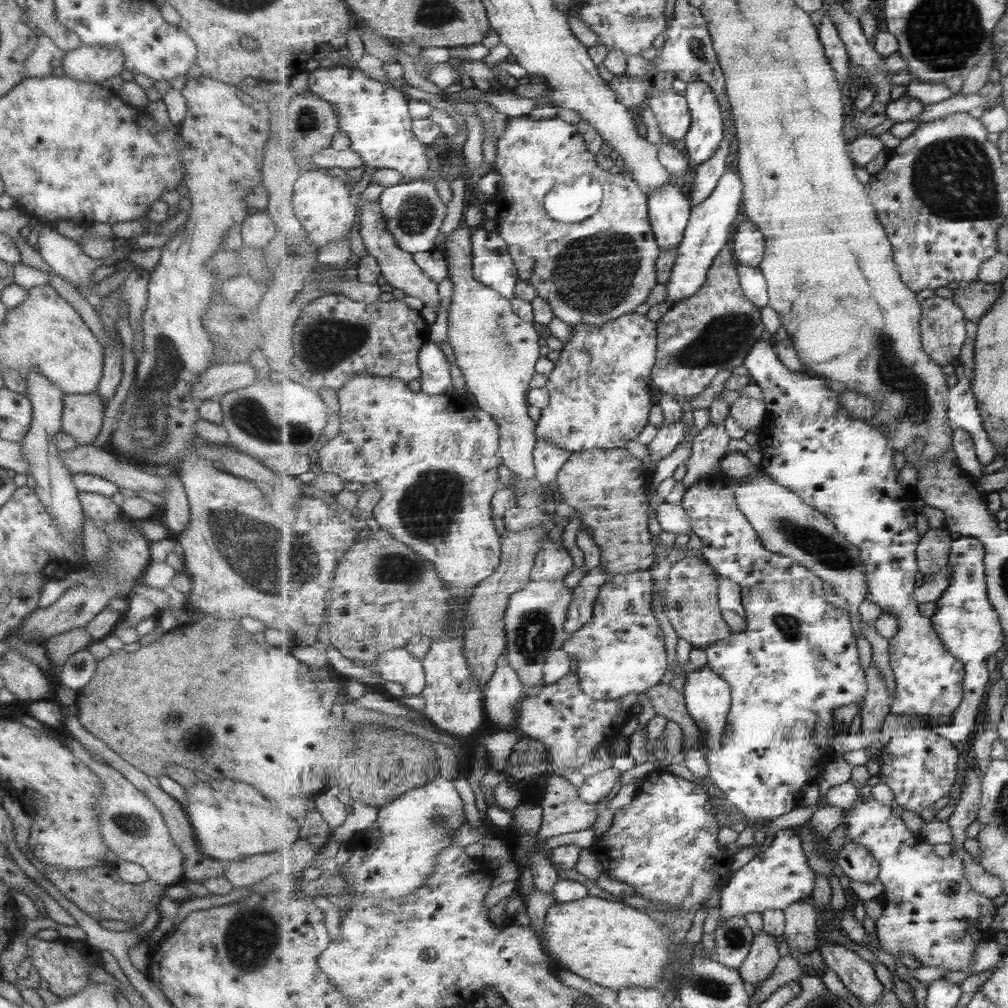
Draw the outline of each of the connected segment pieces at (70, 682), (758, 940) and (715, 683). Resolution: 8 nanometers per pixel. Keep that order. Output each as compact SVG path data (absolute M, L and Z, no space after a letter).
M85 647L83 650L73 653L63 665L58 675L59 684L79 691L86 686L93 676L96 669L96 660Z
M764 930L754 935L750 954L739 968L751 995L754 986L761 984L763 980L767 980L771 976L779 958L781 956L779 956L776 936L767 934Z
M708 664L692 672L688 672L685 681L683 692L686 696L688 711L706 734L704 752L709 754L711 751L719 750L722 745L724 730L728 725L728 714L732 707L731 686L726 682L726 678L716 673Z

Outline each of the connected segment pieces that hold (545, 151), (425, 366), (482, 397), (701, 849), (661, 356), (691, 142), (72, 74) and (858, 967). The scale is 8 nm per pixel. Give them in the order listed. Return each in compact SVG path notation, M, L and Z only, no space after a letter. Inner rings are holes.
M529 116L513 117L506 132L504 132L503 136L497 141L497 157L495 158L495 162L497 162L495 170L503 175L504 180L504 189L495 197L498 208L503 208L502 210L498 210L496 229L508 242L509 252L517 265L520 280L527 281L537 288L539 297L547 299L547 302L552 306L556 317L571 326L582 325L583 323L587 323L588 325L600 325L604 322L609 322L610 320L622 317L624 314L633 313L633 310L635 310L639 304L647 302L647 298L651 296L653 288L659 284L658 260L662 254L662 248L660 247L658 238L656 237L650 221L650 209L648 206L649 194L645 192L643 186L638 182L635 182L633 178L630 178L626 174L621 174L621 172L611 174L609 169L604 170L603 168L600 168L599 164L597 164L595 153L593 154L587 150L587 142L585 142L585 138L583 138L583 134L579 132L579 129L581 129L580 124L571 124L571 122L565 122L565 120L560 120L558 117L550 119L532 119ZM580 176L585 176L585 188L591 188L591 190L596 188L596 190L601 190L601 192L604 191L604 198L600 209L601 212L597 212L597 216L593 216L593 218L597 218L597 220L591 220L591 226L589 226L589 224L585 224L585 226L559 224L557 220L553 219L549 213L547 213L547 210L545 209L545 197L553 190L554 186L574 181Z
M429 341L419 353L421 390L430 395L454 391L450 363L439 343Z
M461 220L457 229L455 229L452 234L448 237L448 241L446 243L447 246L447 260L449 262L449 268L451 274L451 281L453 282L453 295L451 296L451 305L448 309L448 332L447 332L447 341L450 343L452 350L454 351L454 356L456 357L455 363L459 365L459 368L463 371L464 377L466 378L466 384L470 392L476 397L478 406L485 410L485 412L489 412L491 416L495 419L495 422L499 423L499 432L501 432L501 444L499 446L499 456L504 460L503 466L507 467L511 473L513 474L514 481L510 487L515 488L516 497L521 498L525 496L527 493L533 491L544 491L543 485L539 483L539 479L537 479L537 467L535 467L534 461L534 451L537 445L537 422L535 420L531 420L531 416L529 416L529 402L528 402L528 392L531 388L531 381L537 372L535 368L537 368L540 363L540 359L543 358L541 354L539 354L539 350L541 350L541 344L539 344L539 332L537 332L537 328L533 326L533 322L529 322L527 319L521 318L514 307L512 306L512 301L508 298L505 298L499 291L493 290L491 287L487 286L483 282L479 282L478 279L474 278L474 270L473 270L473 249L472 249L472 234L469 226L465 224L464 220Z
M654 769L649 772L644 779L642 779L639 787L637 788L635 795L628 804L622 806L615 814L612 820L612 825L604 832L604 835L600 839L596 839L590 849L596 856L596 860L600 862L603 868L603 874L609 875L616 880L627 883L637 891L637 895L643 897L647 901L663 903L663 905L669 905L669 907L679 907L683 909L684 913L697 912L701 909L703 904L709 900L711 893L717 891L719 887L727 885L731 881L731 876L734 872L734 856L729 855L725 849L725 845L721 845L719 842L719 832L721 832L722 824L715 817L717 798L709 796L707 789L701 784L695 784L680 778L667 770Z
M735 225L730 241L715 259L710 268L707 282L691 296L676 302L661 317L658 322L658 361L654 366L653 387L656 390L682 396L695 397L705 392L715 380L715 376L723 370L733 370L737 366L744 366L746 358L754 349L754 346L762 340L763 330L766 330L760 309L744 293L739 276L739 262L734 255L733 236Z
M701 79L688 83L683 94L686 95L692 114L692 125L687 136L684 138L684 144L688 151L688 158L692 162L693 166L697 168L697 166L706 163L714 156L716 150L724 139L725 127L723 110L720 102L718 101L718 96L711 88L711 85Z
M81 45L60 60L63 75L81 82L101 83L123 69L123 53L108 46Z
M825 943L819 951L826 966L841 978L849 992L864 1006L872 1006L886 992L885 986L875 974L875 968L853 950L847 950L845 946L838 944Z

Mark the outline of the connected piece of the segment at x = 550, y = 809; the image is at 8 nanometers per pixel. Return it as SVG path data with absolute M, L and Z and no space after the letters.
M548 776L547 783L540 802L544 819L538 837L551 838L591 829L601 808L595 809L595 804L587 804L581 800L580 789L573 786L564 776Z

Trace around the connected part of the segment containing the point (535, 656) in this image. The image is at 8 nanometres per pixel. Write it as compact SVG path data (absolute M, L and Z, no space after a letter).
M543 580L531 581L525 588L511 595L509 606L506 612L506 635L507 650L506 656L511 668L517 672L524 687L525 698L529 696L527 691L541 688L544 680L544 668L548 656L562 648L569 634L566 632L565 623L567 622L567 611L574 597L574 588L568 588L562 580Z

